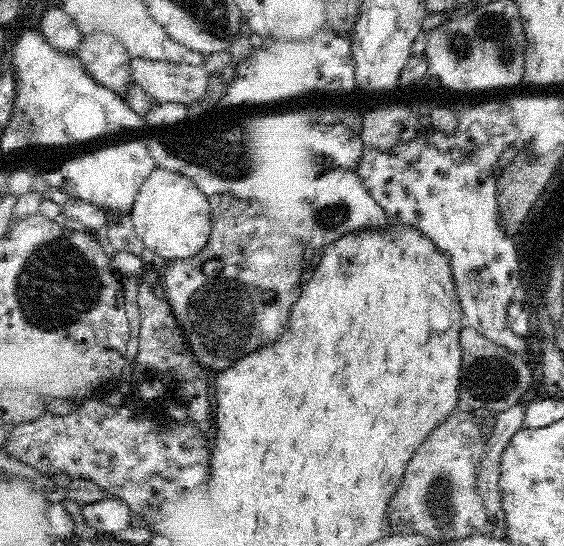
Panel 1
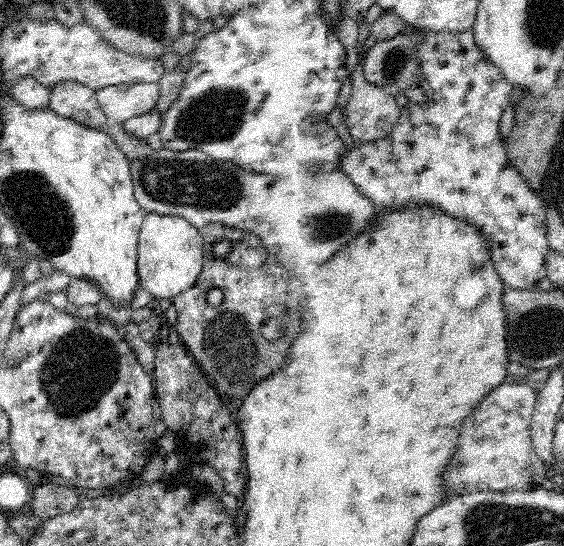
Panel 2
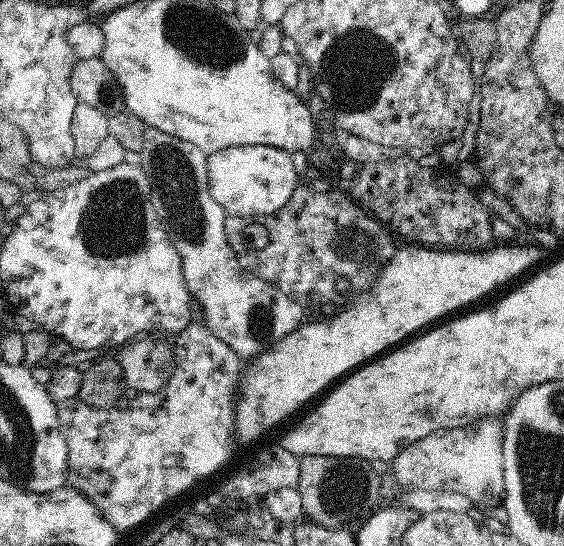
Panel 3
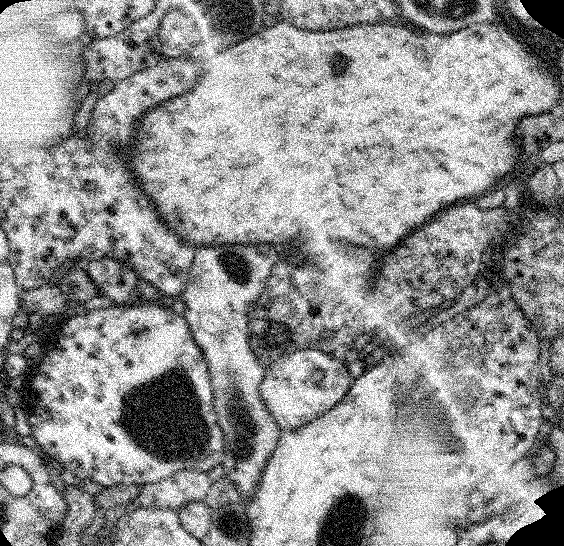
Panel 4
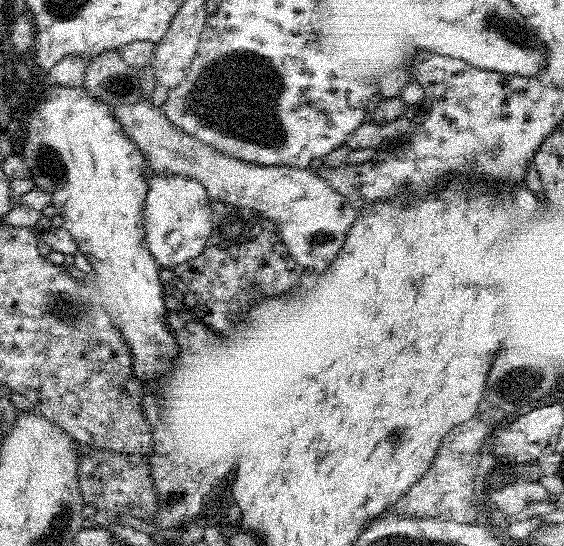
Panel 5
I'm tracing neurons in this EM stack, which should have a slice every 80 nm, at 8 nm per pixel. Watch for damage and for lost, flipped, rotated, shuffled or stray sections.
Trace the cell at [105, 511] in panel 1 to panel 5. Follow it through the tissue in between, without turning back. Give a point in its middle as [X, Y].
[94, 543]

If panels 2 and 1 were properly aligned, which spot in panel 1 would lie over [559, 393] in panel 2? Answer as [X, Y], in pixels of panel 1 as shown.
[507, 437]

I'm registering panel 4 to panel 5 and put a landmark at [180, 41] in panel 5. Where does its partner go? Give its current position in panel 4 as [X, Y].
[165, 498]

